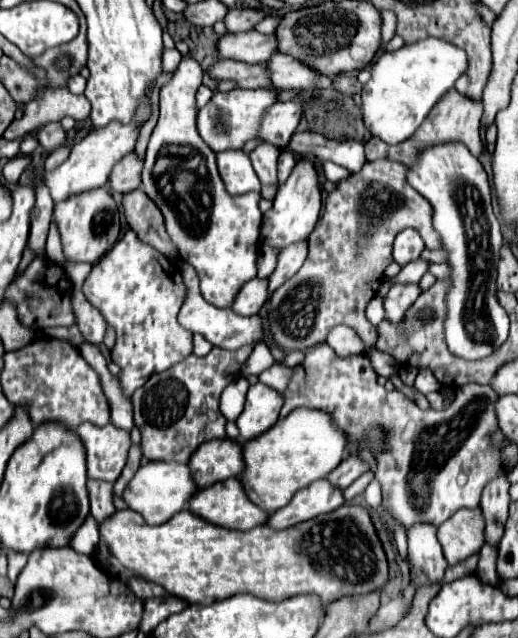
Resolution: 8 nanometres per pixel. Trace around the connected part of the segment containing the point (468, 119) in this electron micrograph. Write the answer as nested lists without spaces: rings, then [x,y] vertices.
[[[453,89],[453,91],[449,91],[449,95],[445,95],[441,99],[441,103],[437,103],[437,107],[433,107],[433,111],[425,117],[425,123],[421,123],[421,127],[415,131],[415,135],[411,139],[391,147],[391,145],[383,143],[381,139],[373,139],[371,137],[365,143],[365,155],[367,155],[369,161],[385,157],[385,159],[399,161],[399,163],[411,163],[415,159],[417,151],[427,147],[427,145],[447,143],[447,141],[463,141],[475,157],[481,157],[485,153],[485,147],[483,147],[481,137],[479,137],[481,113],[483,113],[483,103],[473,103],[473,99],[465,99],[465,95],[461,95],[457,89]]]

